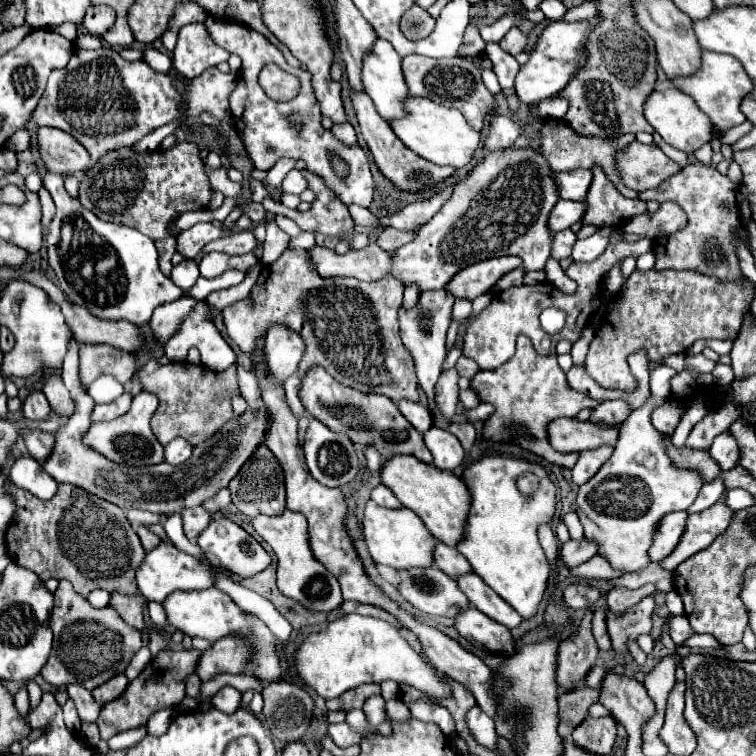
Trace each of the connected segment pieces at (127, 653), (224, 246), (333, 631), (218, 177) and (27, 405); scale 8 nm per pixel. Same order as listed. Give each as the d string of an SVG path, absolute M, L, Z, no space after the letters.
M62 580L54 592L50 624L54 630L54 646L48 664L42 668L42 678L52 686L68 686L76 682L94 690L110 678L124 674L132 656L142 648L142 634L136 628L130 628L112 606L102 610L92 608L66 580Z
M244 230L244 232L238 232L230 238L220 238L220 240L208 242L202 248L200 254L206 256L210 252L224 252L224 254L230 254L230 256L238 256L238 254L254 252L254 246L256 246L256 238L254 238L252 230Z
M350 614L330 622L324 632L310 634L296 652L296 670L300 678L322 698L336 698L360 684L380 684L384 680L412 686L430 698L452 696L450 686L444 682L444 676L436 670L436 666L426 662L408 644L408 640L404 640L396 626L372 616Z
M206 164L206 176L210 180L210 186L216 190L216 192L222 192L224 196L236 196L240 192L240 184L232 182L228 176L226 176L226 168L220 166L218 170L212 170L208 164Z
M32 392L24 400L24 416L28 420L36 420L36 422L46 420L50 416L50 404L42 392Z

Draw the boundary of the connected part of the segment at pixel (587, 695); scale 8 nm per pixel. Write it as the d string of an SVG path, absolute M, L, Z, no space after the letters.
M584 686L576 692L568 692L568 696L558 696L560 706L560 726L558 734L568 740L572 730L588 718L588 708L596 704L600 698L600 690Z

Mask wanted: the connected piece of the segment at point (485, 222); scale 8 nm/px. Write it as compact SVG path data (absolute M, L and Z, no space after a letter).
M514 146L494 150L454 188L446 204L420 228L412 242L394 252L384 252L378 244L370 244L344 256L314 246L310 248L312 262L320 276L352 276L372 282L392 274L404 288L414 284L420 294L440 290L460 268L496 256L518 256L524 260L526 270L542 270L552 250L554 232L548 228L548 216L560 200L558 194L554 172L538 150Z

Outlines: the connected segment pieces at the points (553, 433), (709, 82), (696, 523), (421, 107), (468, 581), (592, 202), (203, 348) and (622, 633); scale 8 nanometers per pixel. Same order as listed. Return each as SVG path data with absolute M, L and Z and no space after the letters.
M560 418L548 424L550 444L558 452L582 452L600 446L616 446L620 424L606 426L596 422L580 422L576 418Z
M704 50L702 68L690 78L676 78L672 84L676 88L680 88L682 92L690 94L694 98L694 102L698 104L698 108L704 114L710 116L712 124L720 132L726 132L728 128L738 126L738 124L742 124L746 120L746 116L740 112L740 102L754 88L754 84L748 78L748 74L744 72L744 68L740 68L740 62L732 60L732 56L724 56L724 54L716 54L716 52Z
M724 490L724 494L714 506L710 506L700 514L692 514L688 518L688 532L684 532L684 540L680 540L680 544L676 546L676 552L672 552L672 556L664 558L660 564L666 570L674 572L678 564L682 564L686 558L708 548L710 542L728 528L732 516L734 516L734 510L726 506L726 490Z
M410 96L408 104L404 106L408 108L408 116L392 122L392 130L410 150L414 150L418 156L438 166L464 168L472 162L472 156L480 146L480 132L466 122L462 112L456 112L456 108L446 108L432 100L420 100L414 96Z
M472 572L472 576L460 576L458 584L460 584L460 590L468 596L468 600L472 600L474 608L478 608L480 612L484 612L492 620L504 624L510 630L520 626L520 622L522 622L520 614L516 614L510 608L510 604L506 604L500 596L496 596L496 592L488 584L484 584L484 580L480 580L480 576L476 576L474 572Z
M600 166L592 168L594 180L592 188L586 196L588 212L582 220L582 224L594 224L598 228L610 224L610 226L622 226L626 220L630 220L636 214L646 212L646 202L642 200L630 200L618 192L618 188L608 180L604 170Z
M202 302L202 304L196 304L194 310L182 320L180 328L170 336L170 340L166 342L164 346L164 354L170 362L184 362L186 360L186 352L196 346L198 352L200 352L200 358L202 358L202 364L206 368L210 368L212 372L224 372L228 370L234 362L236 362L236 354L234 350L230 348L230 344L222 338L220 330L214 326L212 322L212 314L210 314L210 306L208 302Z
M654 596L642 598L636 606L632 606L626 614L616 616L608 612L608 632L612 638L612 648L618 654L626 654L626 640L636 640L640 634L648 634L652 628L652 612L654 612Z

